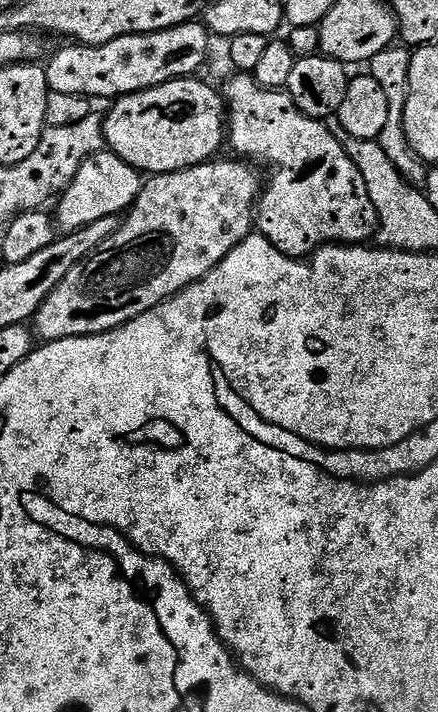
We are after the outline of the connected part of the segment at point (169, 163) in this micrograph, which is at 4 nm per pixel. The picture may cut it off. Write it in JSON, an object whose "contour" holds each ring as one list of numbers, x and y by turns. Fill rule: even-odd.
{"contour":[[200,78,172,80,158,88,139,92,133,96,123,96,111,105,104,120,104,140,107,147,126,166,147,172,153,178,175,178,190,176,194,172,207,169,208,159,226,144,226,100]]}

